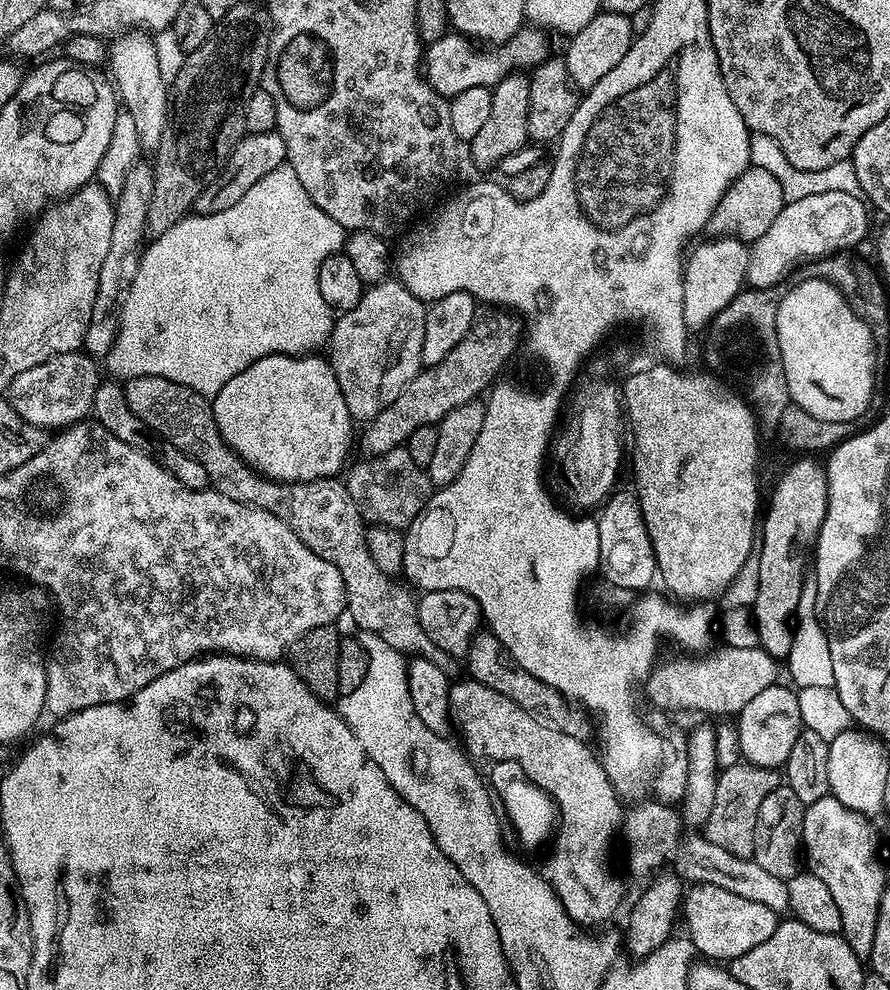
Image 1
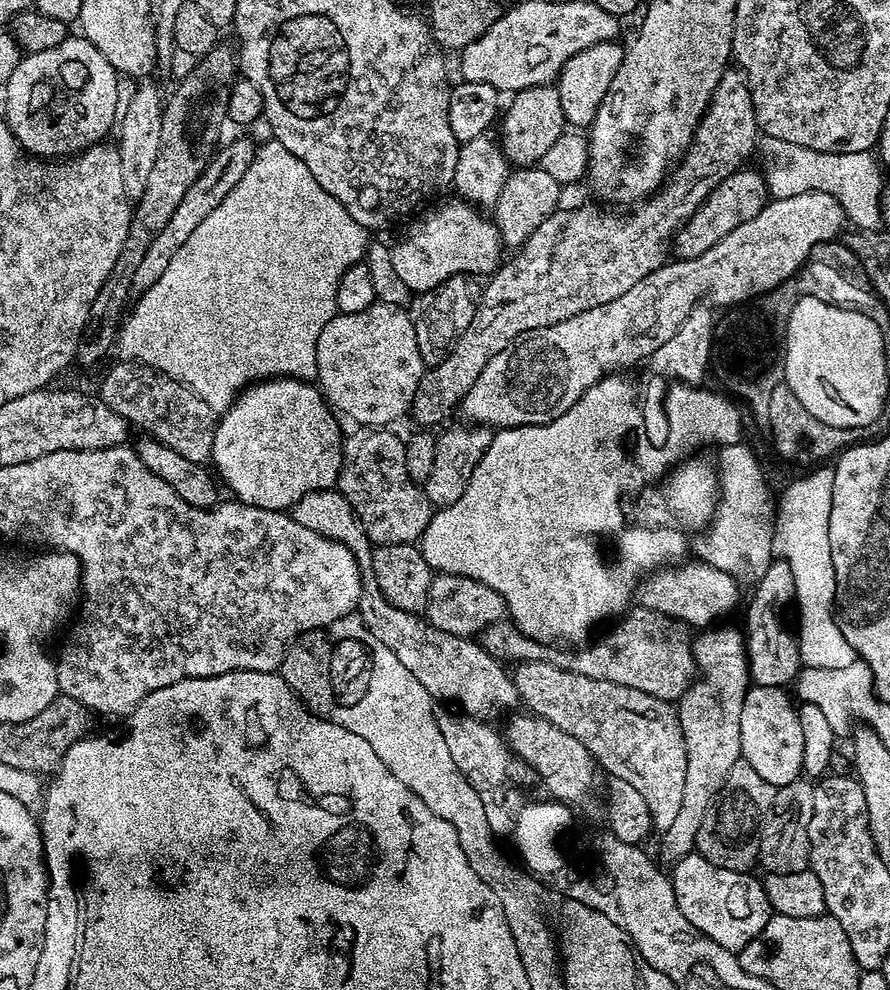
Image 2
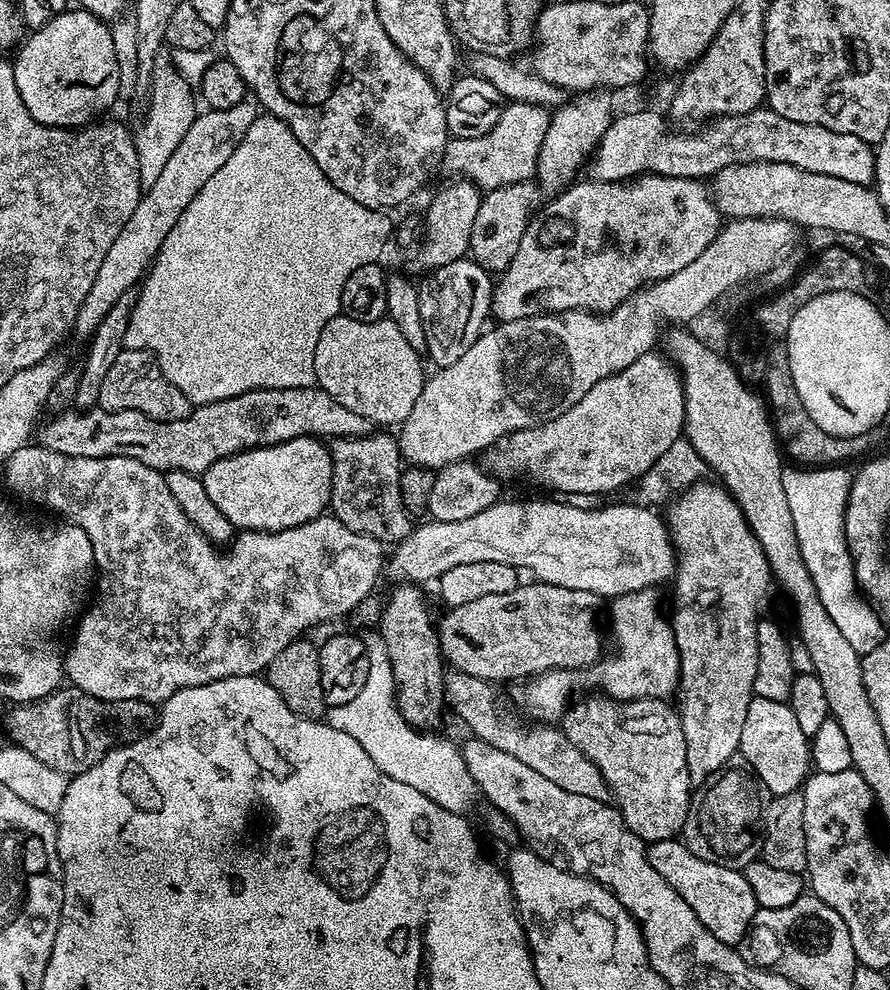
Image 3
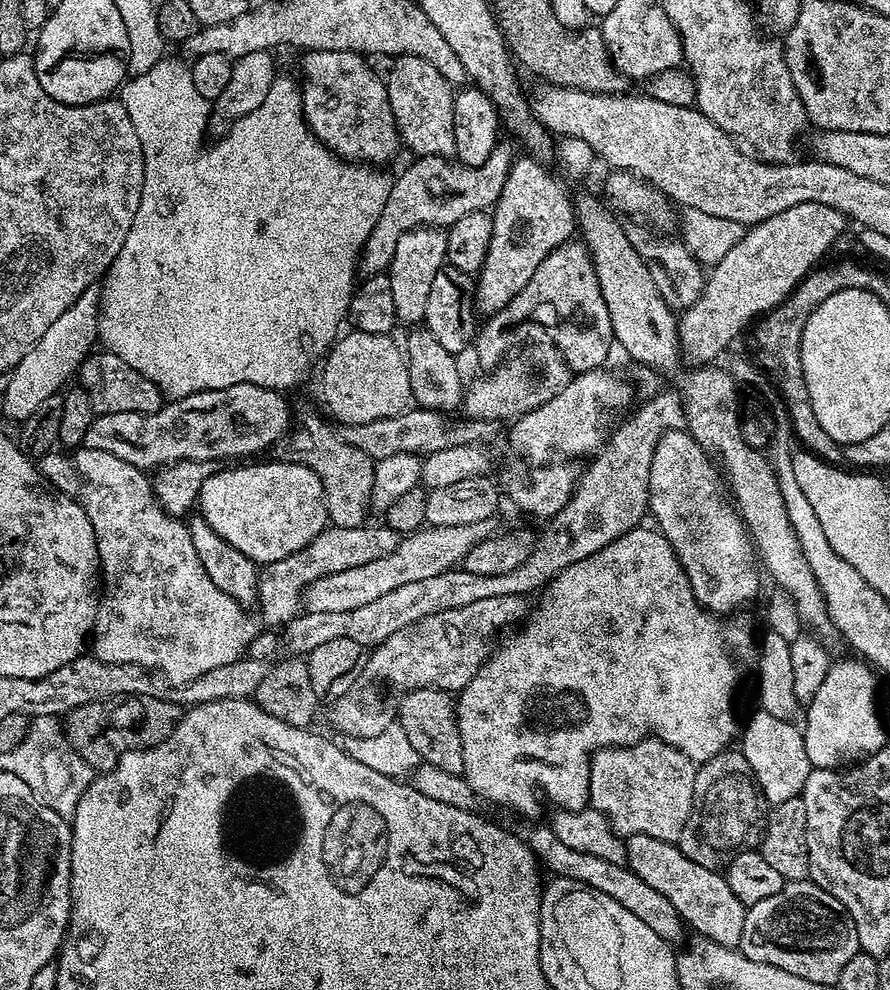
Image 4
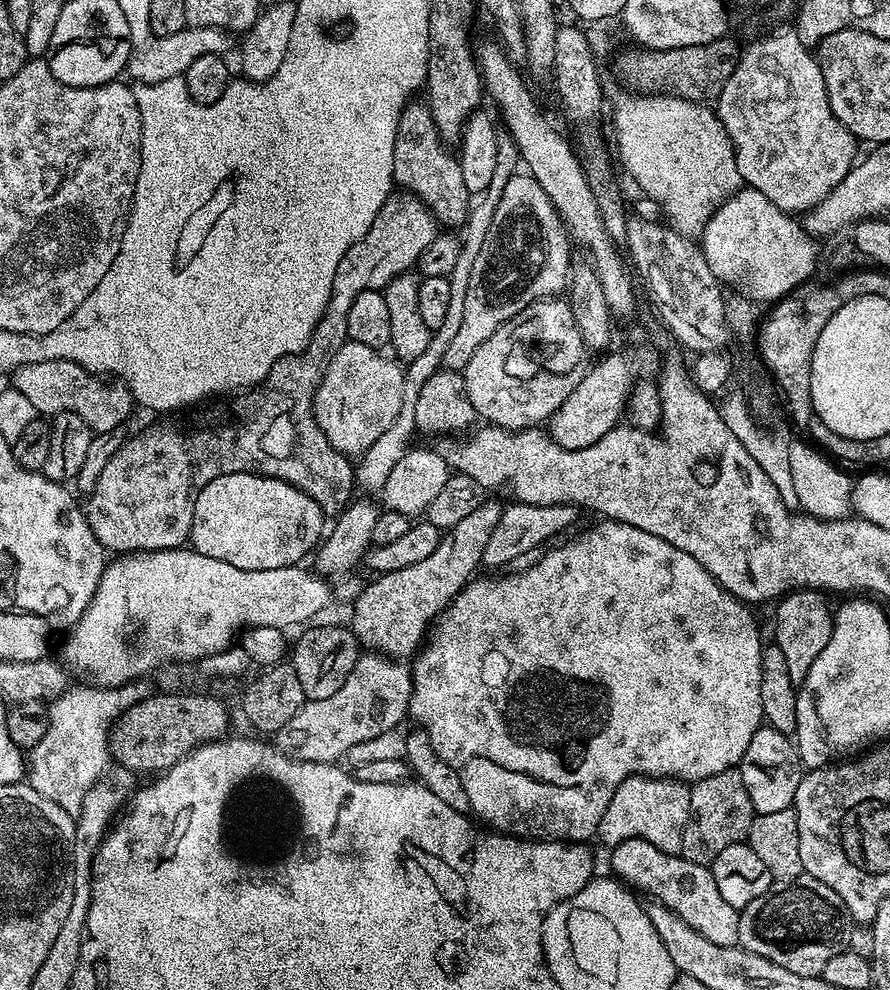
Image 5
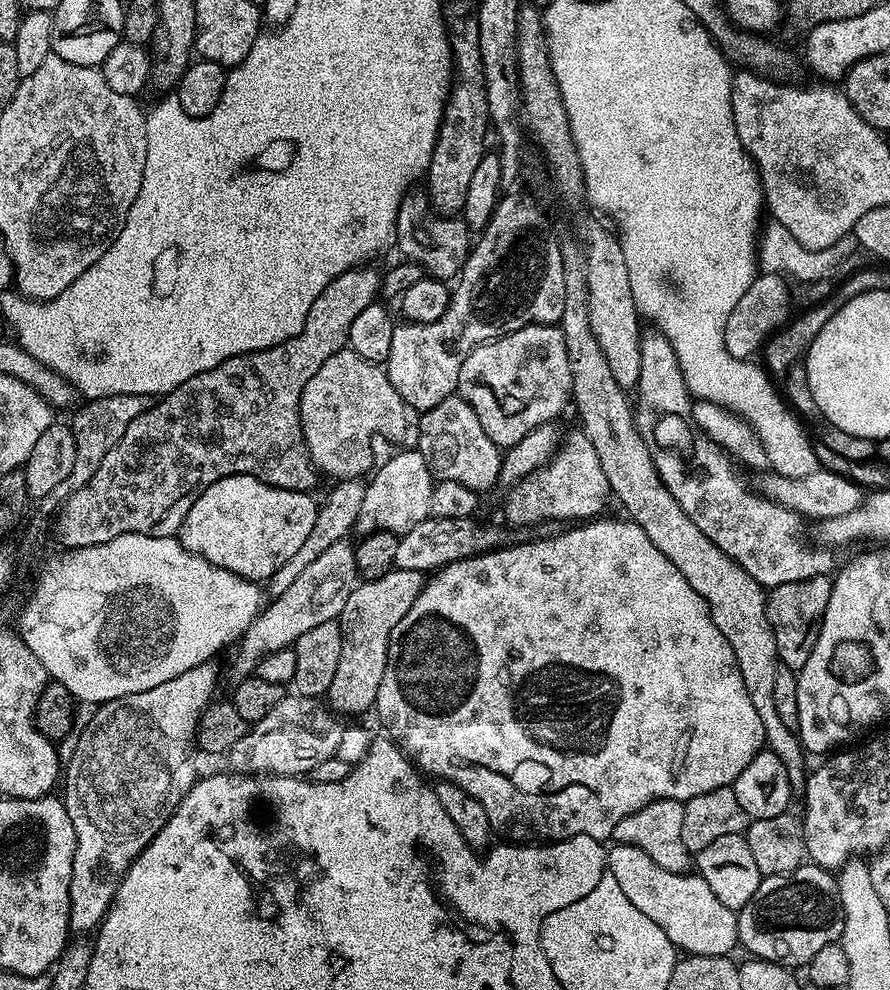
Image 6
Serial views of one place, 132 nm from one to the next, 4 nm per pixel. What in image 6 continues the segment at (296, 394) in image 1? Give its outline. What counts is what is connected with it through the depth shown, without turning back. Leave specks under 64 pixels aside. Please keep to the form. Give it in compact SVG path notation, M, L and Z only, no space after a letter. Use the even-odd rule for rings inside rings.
M227 476L214 482L199 496L194 506L190 506L190 514L186 514L182 522L178 539L186 551L206 558L214 566L230 570L248 580L267 582L279 568L290 562L290 558L294 558L294 554L298 554L302 542L306 542L318 507L317 501L312 501L312 498L307 492L282 490L253 476Z

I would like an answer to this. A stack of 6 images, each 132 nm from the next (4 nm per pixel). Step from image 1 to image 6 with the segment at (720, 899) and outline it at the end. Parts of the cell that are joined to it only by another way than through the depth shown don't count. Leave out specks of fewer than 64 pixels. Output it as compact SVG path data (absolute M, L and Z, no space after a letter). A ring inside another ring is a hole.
M613 843L611 847L607 849L607 875L618 881L622 894L626 894L650 922L662 926L666 938L670 938L677 950L689 956L728 956L731 948L737 947L740 939L737 913L732 912L730 906L722 906L722 901L699 874L662 870L639 846Z

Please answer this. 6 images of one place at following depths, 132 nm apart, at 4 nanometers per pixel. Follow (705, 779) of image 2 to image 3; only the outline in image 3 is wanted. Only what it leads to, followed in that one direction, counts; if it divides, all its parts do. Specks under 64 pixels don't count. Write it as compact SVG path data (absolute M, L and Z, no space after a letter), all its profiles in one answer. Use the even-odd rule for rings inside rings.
M699 482L683 489L677 495L680 497L677 498L676 504L669 503L667 505L667 508L669 507L668 516L666 512L668 535L672 537L672 546L676 549L676 570L674 573L676 605L673 606L672 612L670 608L670 619L676 645L678 646L678 654L680 655L680 687L678 689L680 704L678 703L678 711L680 713L682 734L686 734L686 766L692 783L696 786L699 786L707 776L714 774L714 770L721 768L730 757L737 755L740 751L742 726L746 723L746 710L750 710L750 702L753 698L754 674L758 674L758 626L762 619L760 611L763 610L764 603L768 600L768 587L773 587L774 584L772 571L766 562L766 554L762 550L758 538L754 538L742 510L736 505L736 499L719 483L706 483Z

